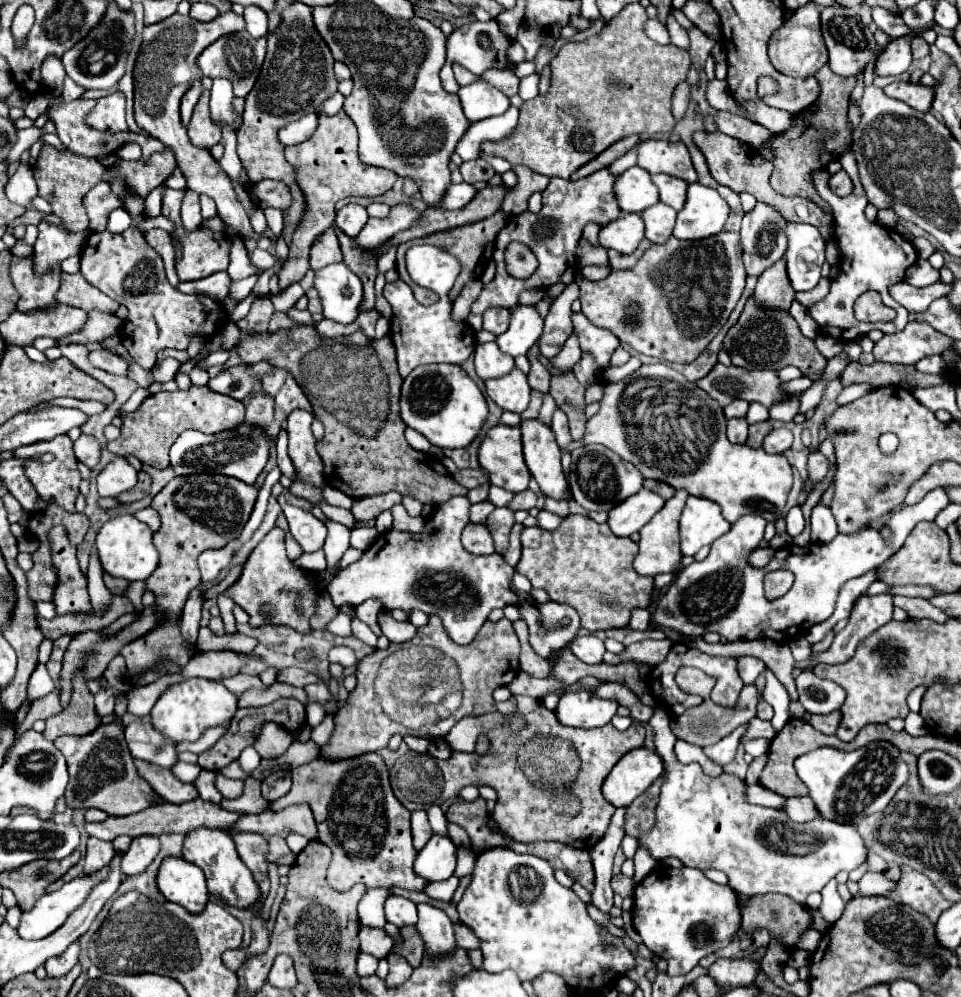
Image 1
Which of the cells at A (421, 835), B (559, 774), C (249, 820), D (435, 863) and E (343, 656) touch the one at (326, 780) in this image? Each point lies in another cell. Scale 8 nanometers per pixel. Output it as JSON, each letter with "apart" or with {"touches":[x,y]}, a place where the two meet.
{"A":{"touches":[411,832]},"B":{"touches":[394,793]},"C":{"touches":[310,811]},"D":{"touches":[415,871]},"E":"apart"}

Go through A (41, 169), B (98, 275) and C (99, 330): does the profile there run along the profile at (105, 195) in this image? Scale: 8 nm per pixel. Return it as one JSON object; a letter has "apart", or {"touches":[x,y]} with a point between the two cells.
{"A":{"touches":[84,204]},"B":{"touches":[97,231]},"C":"apart"}

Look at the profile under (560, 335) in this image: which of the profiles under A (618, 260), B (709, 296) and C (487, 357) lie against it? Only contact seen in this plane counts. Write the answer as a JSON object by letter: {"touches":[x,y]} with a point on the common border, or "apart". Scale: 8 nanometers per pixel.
{"A":"apart","B":{"touches":[578,287]},"C":"apart"}

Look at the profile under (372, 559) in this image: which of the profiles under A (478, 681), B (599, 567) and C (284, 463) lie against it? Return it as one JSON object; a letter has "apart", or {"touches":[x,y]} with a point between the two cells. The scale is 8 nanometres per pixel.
{"A":{"touches":[450,636]},"B":{"touches":[571,606]},"C":"apart"}

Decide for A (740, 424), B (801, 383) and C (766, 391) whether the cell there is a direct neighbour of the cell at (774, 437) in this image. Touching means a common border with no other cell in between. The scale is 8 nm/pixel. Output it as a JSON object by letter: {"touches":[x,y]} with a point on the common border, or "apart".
{"A":"apart","B":"apart","C":"apart"}

